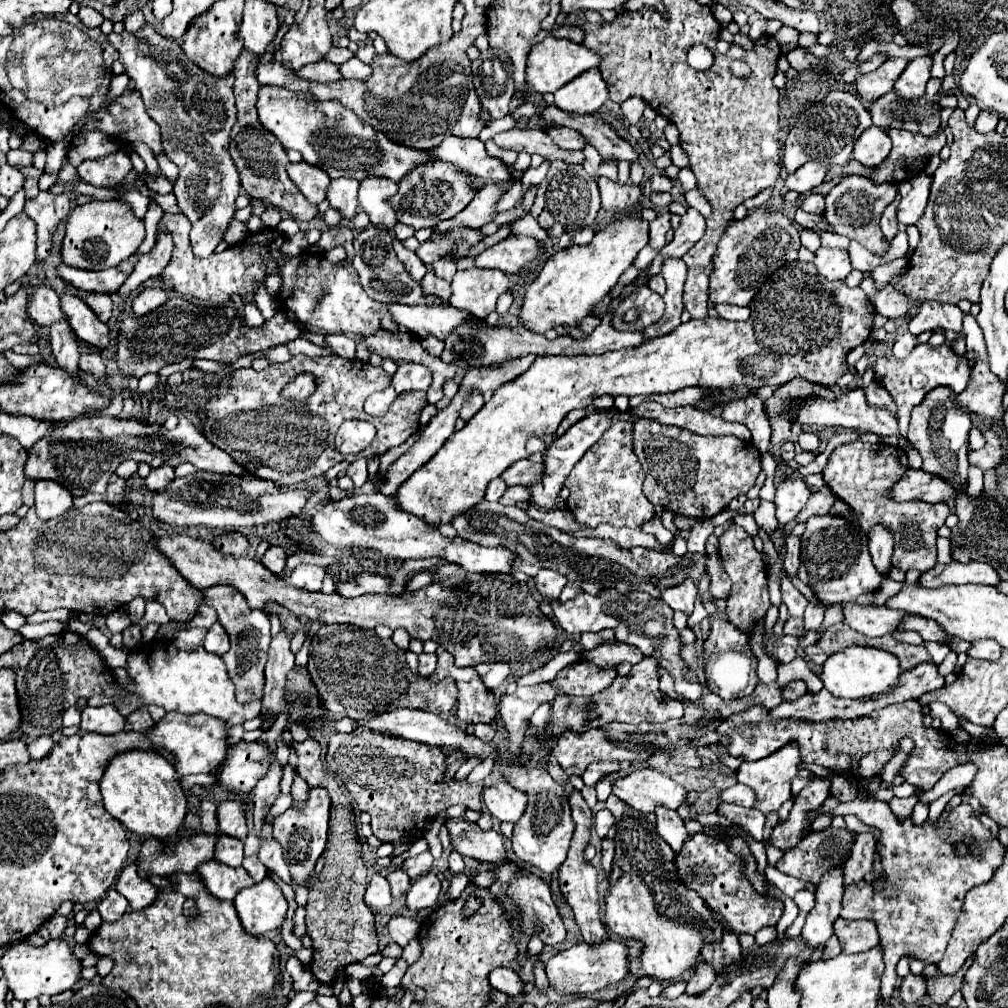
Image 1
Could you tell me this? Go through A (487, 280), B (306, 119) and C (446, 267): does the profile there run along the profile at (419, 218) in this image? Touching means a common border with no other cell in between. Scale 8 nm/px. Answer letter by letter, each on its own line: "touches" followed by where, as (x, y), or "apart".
A: apart
B: touches (414, 167)
C: apart

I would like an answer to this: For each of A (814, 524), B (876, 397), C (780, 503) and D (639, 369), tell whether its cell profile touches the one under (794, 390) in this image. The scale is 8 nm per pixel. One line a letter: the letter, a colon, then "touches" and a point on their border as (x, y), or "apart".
A: apart
B: apart
C: apart
D: touches (809, 380)

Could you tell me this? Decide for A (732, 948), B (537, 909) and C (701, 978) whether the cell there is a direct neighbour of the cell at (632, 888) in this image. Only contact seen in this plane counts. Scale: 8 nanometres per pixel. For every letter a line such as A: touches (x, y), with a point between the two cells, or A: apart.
A: touches (709, 942)
B: apart
C: touches (693, 970)

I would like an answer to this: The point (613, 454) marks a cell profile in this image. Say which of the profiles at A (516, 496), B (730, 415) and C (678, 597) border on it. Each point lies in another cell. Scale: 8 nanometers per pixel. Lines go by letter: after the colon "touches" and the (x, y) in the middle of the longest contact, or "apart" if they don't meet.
A: apart
B: apart
C: apart

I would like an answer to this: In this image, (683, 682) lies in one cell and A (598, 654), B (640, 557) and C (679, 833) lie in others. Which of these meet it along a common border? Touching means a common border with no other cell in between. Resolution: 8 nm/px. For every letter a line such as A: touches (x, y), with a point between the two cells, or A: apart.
A: touches (636, 647)
B: touches (621, 593)
C: apart

